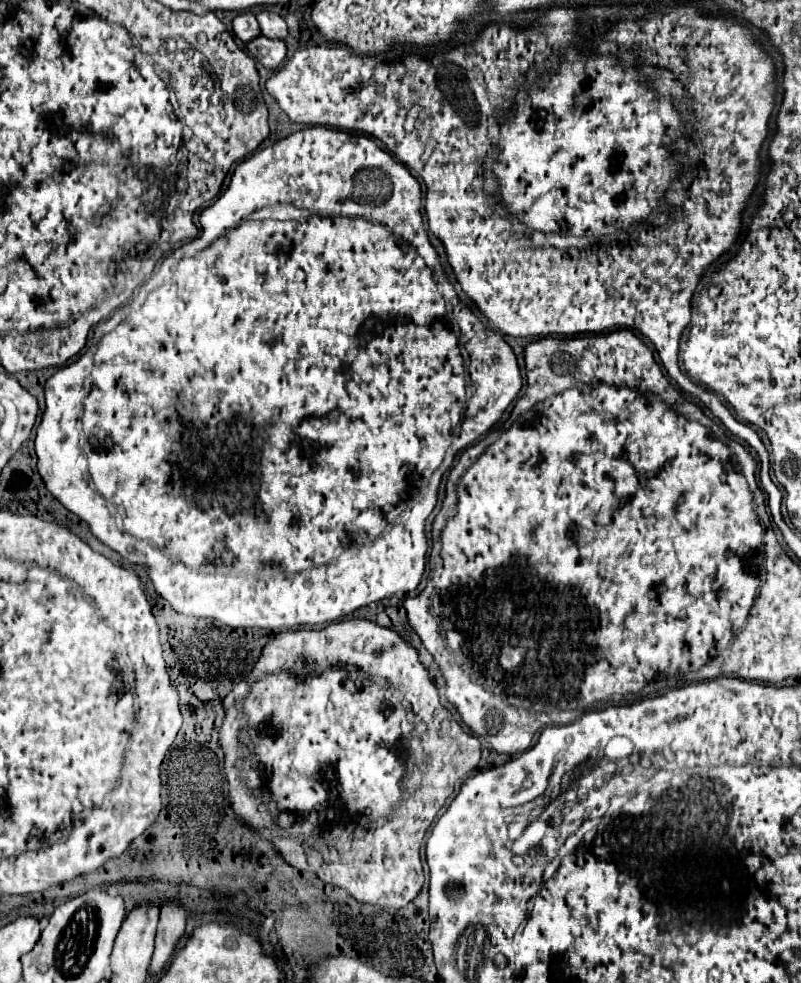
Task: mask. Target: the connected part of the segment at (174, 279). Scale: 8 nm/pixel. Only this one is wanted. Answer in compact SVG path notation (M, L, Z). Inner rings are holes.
M311 127L311 129L297 131L297 133L281 139L281 141L277 141L275 145L265 147L265 149L253 153L249 159L241 161L235 167L235 171L233 171L233 177L231 177L231 183L229 183L227 191L213 205L209 205L209 207L205 207L201 211L199 223L203 227L201 237L183 243L174 249L170 255L162 260L164 262L159 264L157 271L153 272L151 278L141 286L139 297L135 296L131 300L133 301L131 304L126 304L123 308L119 308L111 319L100 322L97 325L94 329L94 338L99 338L99 342L92 345L87 350L87 353L83 353L77 361L69 363L67 367L59 369L55 375L51 375L47 379L47 383L45 383L45 411L43 411L41 423L37 427L37 437L35 437L35 451L37 451L37 457L39 457L39 475L43 477L45 487L51 491L51 495L55 499L59 499L63 503L65 509L69 509L79 519L83 519L89 525L91 533L101 543L105 543L111 549L115 549L125 561L143 567L149 573L155 591L163 599L167 599L177 613L183 613L183 615L217 619L217 621L221 621L221 623L225 623L225 625L229 625L229 627L234 629L261 627L261 629L280 631L293 629L293 627L299 627L299 625L333 623L333 621L353 613L359 607L367 607L367 605L371 605L375 601L393 597L399 591L403 591L403 593L415 591L417 585L421 583L421 577L423 577L423 571L425 571L425 555L427 555L427 535L425 535L425 521L427 519L423 515L429 517L431 511L437 505L437 491L439 491L439 481L442 481L441 477L443 478L445 472L453 466L451 463L453 463L453 457L457 455L457 451L461 451L463 447L475 443L481 435L485 435L501 419L501 415L505 413L509 403L521 391L521 371L519 371L519 365L517 365L513 349L503 341L503 337L499 333L491 331L477 315L473 315L473 311L466 304L462 303L458 297L458 300L451 299L451 297L455 297L453 285L451 285L449 277L443 273L441 263L439 263L439 259L435 255L435 249L429 243L427 229L423 225L419 181L407 171L405 165L401 165L397 159L393 159L393 155L389 155L381 147L377 147L377 143L373 139L363 137L359 133L345 133L345 131L339 131L339 129ZM431 271L433 271L435 279L431 277ZM425 483L427 483L427 489L423 489L423 497L419 497L419 487L425 485ZM407 495L409 495L409 503L411 503L411 499L419 497L419 501L415 501L415 507L411 505L411 509L407 509Z

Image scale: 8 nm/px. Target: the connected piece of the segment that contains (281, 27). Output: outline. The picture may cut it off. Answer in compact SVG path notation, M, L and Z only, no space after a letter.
M259 13L257 21L261 25L261 33L269 39L285 39L287 37L287 23L277 13Z

